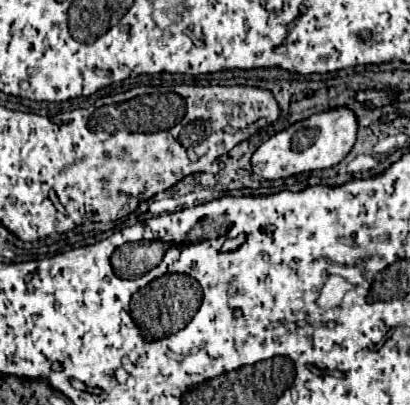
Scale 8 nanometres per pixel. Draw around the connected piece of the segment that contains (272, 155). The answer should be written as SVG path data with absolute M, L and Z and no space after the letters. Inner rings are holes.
M335 107L329 111L315 113L303 121L289 125L287 129L269 137L261 147L253 153L251 165L253 173L263 179L283 179L289 175L297 175L303 171L327 169L345 159L351 151L357 135L357 117L349 107Z

